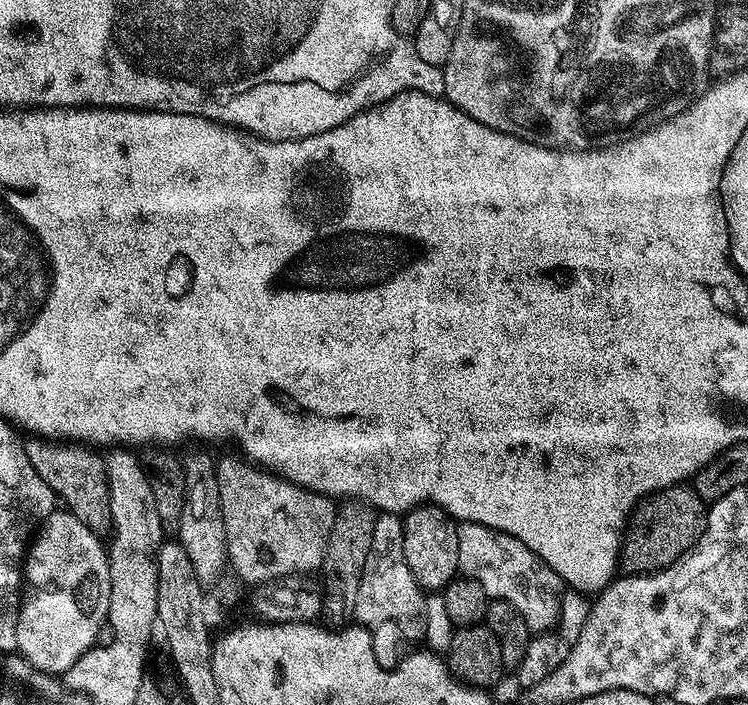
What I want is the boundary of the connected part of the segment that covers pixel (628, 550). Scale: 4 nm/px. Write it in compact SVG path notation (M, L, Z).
M687 483L671 484L645 496L630 513L620 546L619 567L628 574L651 574L675 564L704 532L706 501Z

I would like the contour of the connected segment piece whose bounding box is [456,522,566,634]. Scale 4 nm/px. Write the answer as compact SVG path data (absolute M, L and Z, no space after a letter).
M461 523L457 527L460 572L476 580L493 600L505 600L522 614L529 633L539 634L557 626L560 607L564 604L566 585L550 565L538 558L530 546L505 532L482 524Z

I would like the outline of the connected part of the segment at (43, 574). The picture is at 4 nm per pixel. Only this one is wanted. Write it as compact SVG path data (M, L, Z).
M53 510L26 549L22 561L22 580L26 591L18 614L16 652L40 672L63 674L101 639L100 627L105 627L110 610L110 566L105 541L96 536L99 535L73 512Z

